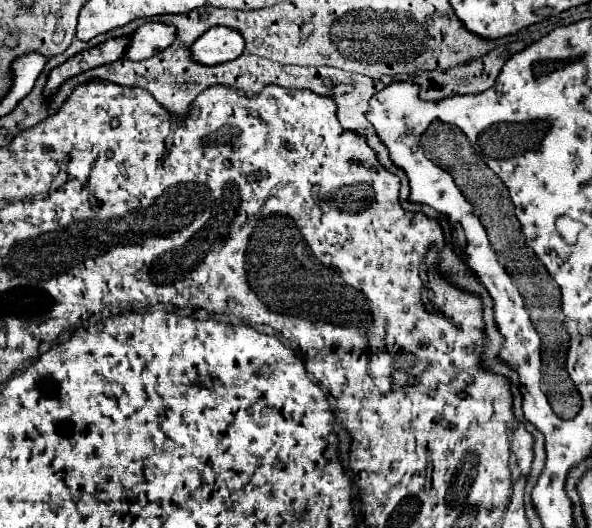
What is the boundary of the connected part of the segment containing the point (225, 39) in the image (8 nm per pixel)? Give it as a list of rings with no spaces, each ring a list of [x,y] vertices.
[[[214,26],[210,32],[204,32],[190,48],[192,58],[200,64],[212,66],[236,60],[244,52],[246,42],[242,40],[242,34],[234,32],[232,28]]]

